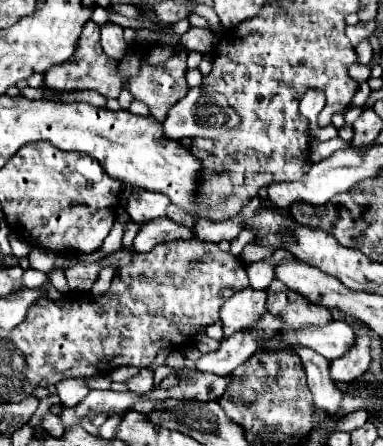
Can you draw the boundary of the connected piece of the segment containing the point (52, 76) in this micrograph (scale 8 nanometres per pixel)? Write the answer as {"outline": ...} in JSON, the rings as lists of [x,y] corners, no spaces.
{"outline":[[[87,21],[85,27],[83,27],[83,33],[79,37],[79,47],[77,47],[77,53],[61,63],[61,65],[55,65],[51,67],[47,73],[45,73],[45,85],[51,87],[51,89],[57,89],[57,91],[79,91],[79,89],[93,89],[93,91],[99,91],[103,97],[107,99],[117,99],[121,92],[121,87],[127,83],[127,77],[119,75],[117,73],[117,61],[115,59],[109,59],[101,45],[99,45],[99,27],[93,23],[93,21]]]}

